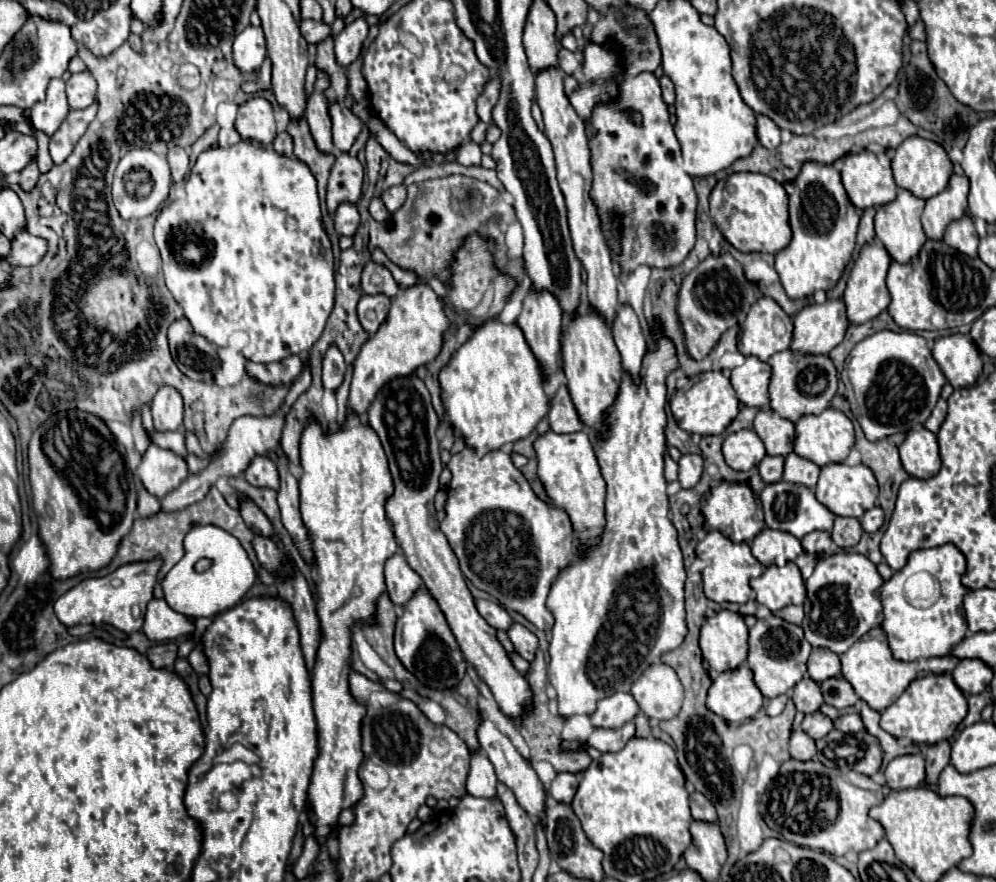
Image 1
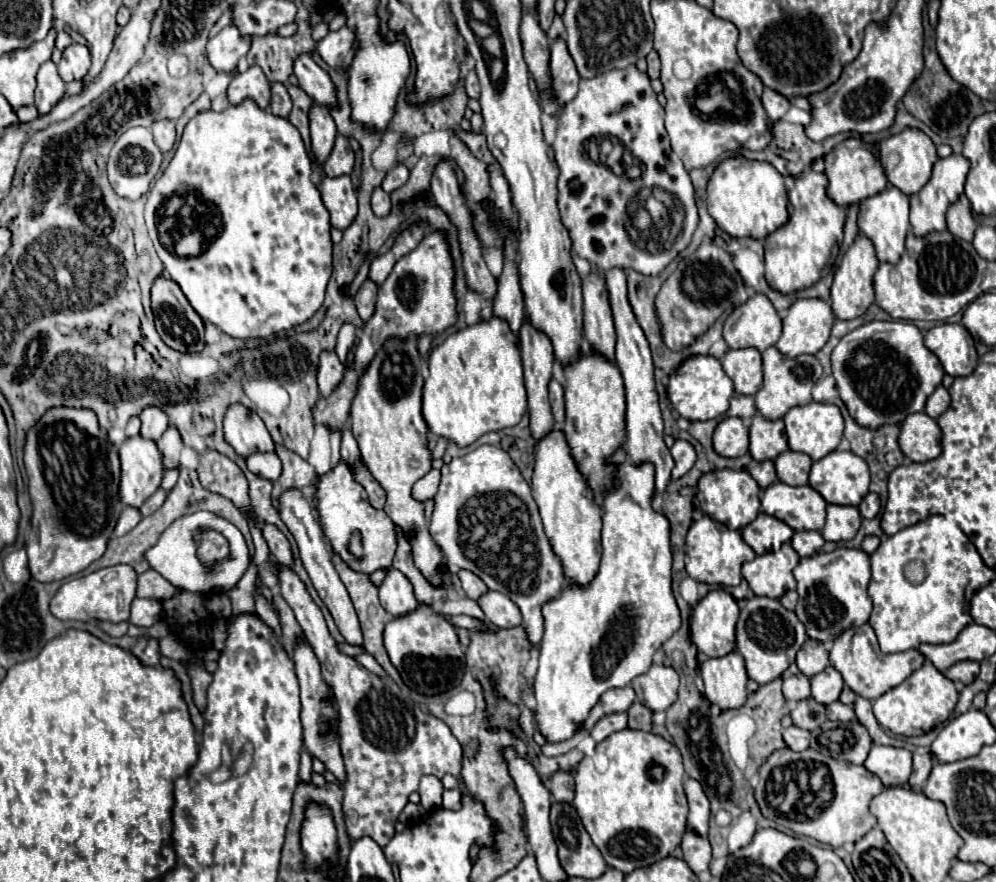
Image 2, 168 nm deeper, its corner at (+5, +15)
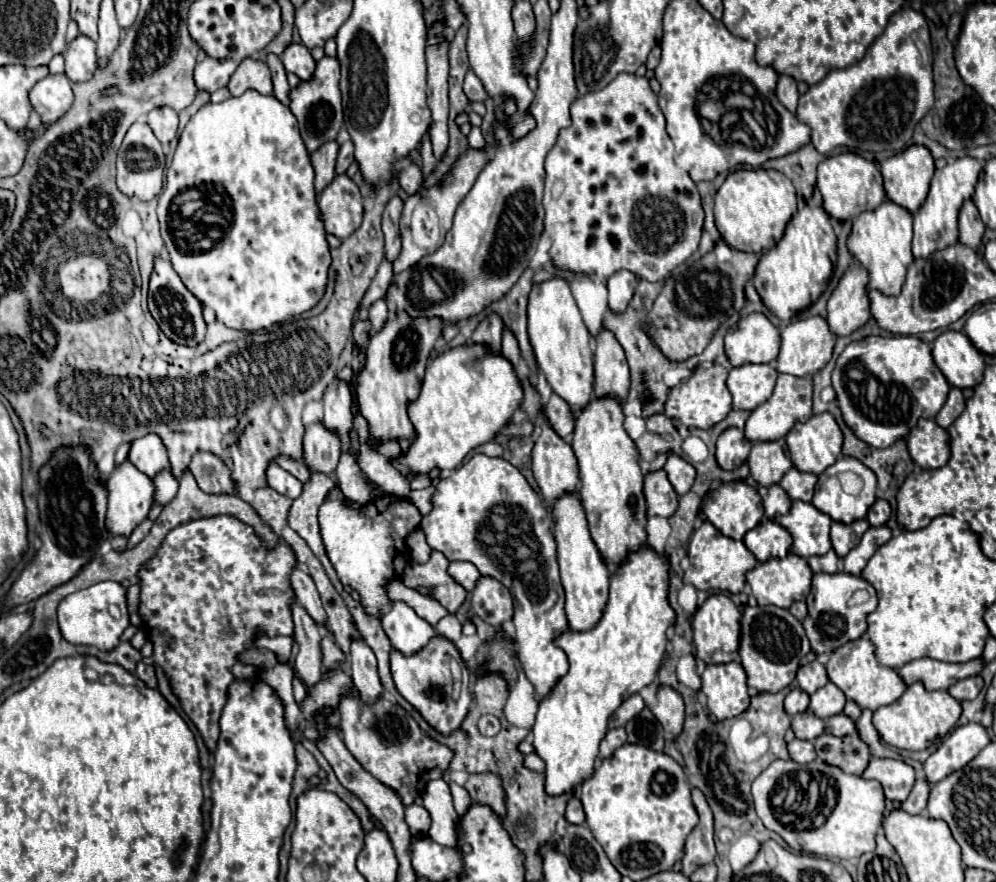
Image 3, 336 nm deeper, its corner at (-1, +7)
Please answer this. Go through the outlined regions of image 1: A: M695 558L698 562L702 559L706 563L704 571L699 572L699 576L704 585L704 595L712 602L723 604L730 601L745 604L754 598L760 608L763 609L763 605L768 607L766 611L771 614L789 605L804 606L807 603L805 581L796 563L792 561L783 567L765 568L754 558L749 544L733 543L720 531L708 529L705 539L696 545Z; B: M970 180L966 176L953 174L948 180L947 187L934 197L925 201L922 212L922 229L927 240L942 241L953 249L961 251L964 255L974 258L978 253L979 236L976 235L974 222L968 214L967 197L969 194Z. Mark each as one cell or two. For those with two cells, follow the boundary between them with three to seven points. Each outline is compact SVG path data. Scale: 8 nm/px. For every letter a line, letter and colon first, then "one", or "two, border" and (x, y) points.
A: two, border (765, 568), (748, 583), (753, 597)
B: two, border (967, 214), (952, 221), (946, 227), (943, 239)

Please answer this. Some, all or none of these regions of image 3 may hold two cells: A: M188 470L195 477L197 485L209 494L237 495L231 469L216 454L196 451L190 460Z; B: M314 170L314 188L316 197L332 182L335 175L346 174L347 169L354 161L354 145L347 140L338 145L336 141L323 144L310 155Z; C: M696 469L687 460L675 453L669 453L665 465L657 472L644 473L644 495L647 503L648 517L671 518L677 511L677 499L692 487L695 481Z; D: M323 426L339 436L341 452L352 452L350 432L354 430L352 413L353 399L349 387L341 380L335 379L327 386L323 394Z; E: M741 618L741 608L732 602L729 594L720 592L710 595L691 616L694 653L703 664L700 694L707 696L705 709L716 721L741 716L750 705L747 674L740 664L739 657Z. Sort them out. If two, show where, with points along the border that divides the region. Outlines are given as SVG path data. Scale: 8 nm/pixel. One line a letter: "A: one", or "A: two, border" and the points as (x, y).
A: one
B: two, border (339, 145), (334, 168), (336, 174)
C: two, border (663, 469), (670, 485), (678, 495)
D: one
E: two, border (739, 661), (711, 663), (703, 666)

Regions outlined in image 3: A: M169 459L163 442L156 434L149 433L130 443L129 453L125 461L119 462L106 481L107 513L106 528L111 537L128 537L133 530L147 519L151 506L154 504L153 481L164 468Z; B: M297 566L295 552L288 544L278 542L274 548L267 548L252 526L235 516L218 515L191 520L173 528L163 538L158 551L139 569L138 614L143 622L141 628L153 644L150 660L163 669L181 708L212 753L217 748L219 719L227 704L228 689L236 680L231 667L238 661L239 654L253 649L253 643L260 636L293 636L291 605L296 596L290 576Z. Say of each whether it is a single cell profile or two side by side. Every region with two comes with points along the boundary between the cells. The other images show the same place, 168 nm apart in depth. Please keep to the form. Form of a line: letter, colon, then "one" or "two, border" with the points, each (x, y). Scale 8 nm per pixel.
A: two, border (126, 459), (139, 470), (152, 481)
B: one

